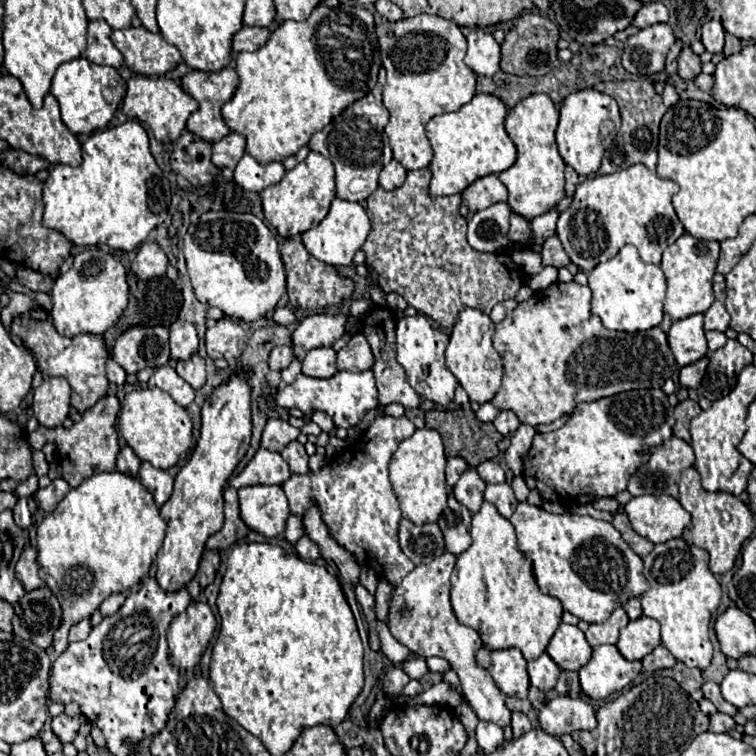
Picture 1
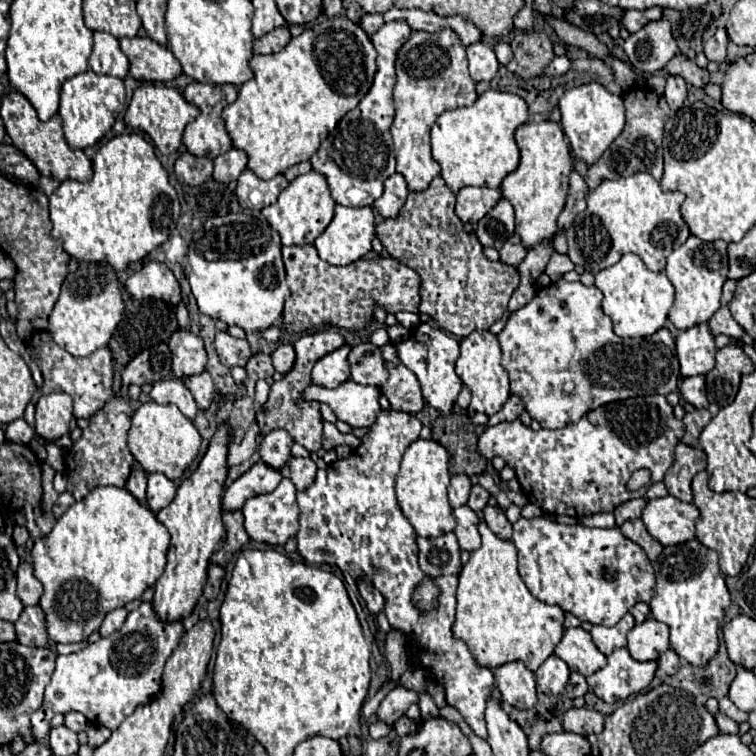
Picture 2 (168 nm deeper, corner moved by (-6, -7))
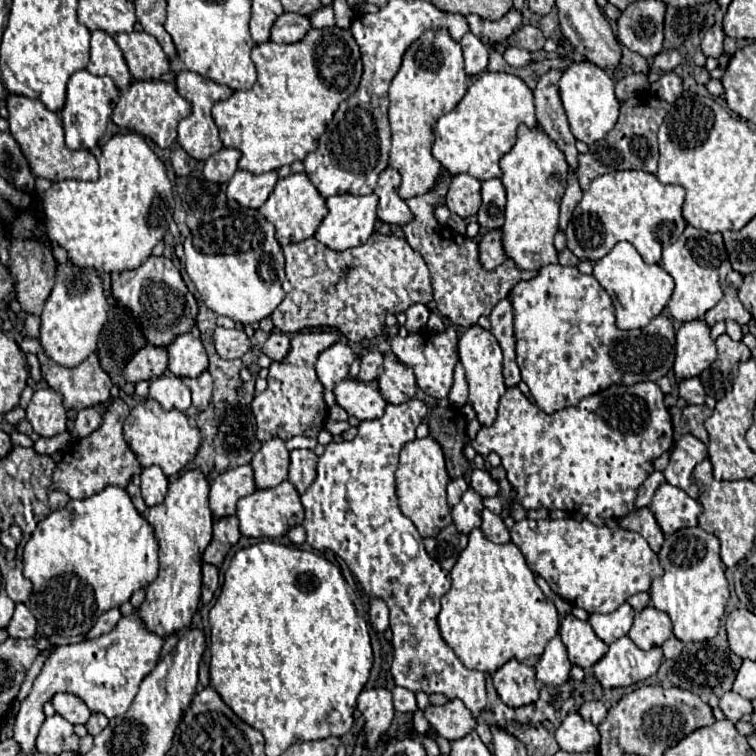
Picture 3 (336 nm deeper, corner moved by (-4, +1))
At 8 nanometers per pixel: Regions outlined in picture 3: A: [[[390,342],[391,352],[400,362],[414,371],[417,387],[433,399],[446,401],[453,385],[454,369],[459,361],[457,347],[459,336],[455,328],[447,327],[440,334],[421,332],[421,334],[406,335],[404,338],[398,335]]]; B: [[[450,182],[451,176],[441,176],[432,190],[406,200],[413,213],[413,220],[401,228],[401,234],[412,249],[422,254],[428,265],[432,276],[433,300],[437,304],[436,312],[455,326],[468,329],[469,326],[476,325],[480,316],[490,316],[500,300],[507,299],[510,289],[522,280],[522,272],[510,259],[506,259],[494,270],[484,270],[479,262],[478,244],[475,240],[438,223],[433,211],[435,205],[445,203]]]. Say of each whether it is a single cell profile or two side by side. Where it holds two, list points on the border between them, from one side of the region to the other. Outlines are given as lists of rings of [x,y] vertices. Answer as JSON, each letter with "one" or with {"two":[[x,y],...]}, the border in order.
{"A":"one","B":"one"}

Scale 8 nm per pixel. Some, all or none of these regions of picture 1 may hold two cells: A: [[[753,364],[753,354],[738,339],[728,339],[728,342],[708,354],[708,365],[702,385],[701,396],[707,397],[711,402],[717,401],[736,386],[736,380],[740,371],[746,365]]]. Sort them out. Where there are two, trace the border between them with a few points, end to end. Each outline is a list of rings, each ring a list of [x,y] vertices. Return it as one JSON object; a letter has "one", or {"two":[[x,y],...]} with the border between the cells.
{"A":"one"}

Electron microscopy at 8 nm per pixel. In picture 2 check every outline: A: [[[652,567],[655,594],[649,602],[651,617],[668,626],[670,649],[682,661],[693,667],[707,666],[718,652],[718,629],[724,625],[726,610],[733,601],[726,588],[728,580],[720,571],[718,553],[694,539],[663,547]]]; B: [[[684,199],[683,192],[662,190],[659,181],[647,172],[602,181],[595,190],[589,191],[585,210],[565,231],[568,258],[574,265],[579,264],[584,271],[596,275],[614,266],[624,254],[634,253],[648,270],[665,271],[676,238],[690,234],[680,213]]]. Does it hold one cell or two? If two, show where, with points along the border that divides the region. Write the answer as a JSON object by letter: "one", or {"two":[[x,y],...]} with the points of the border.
{"A":"one","B":"one"}

